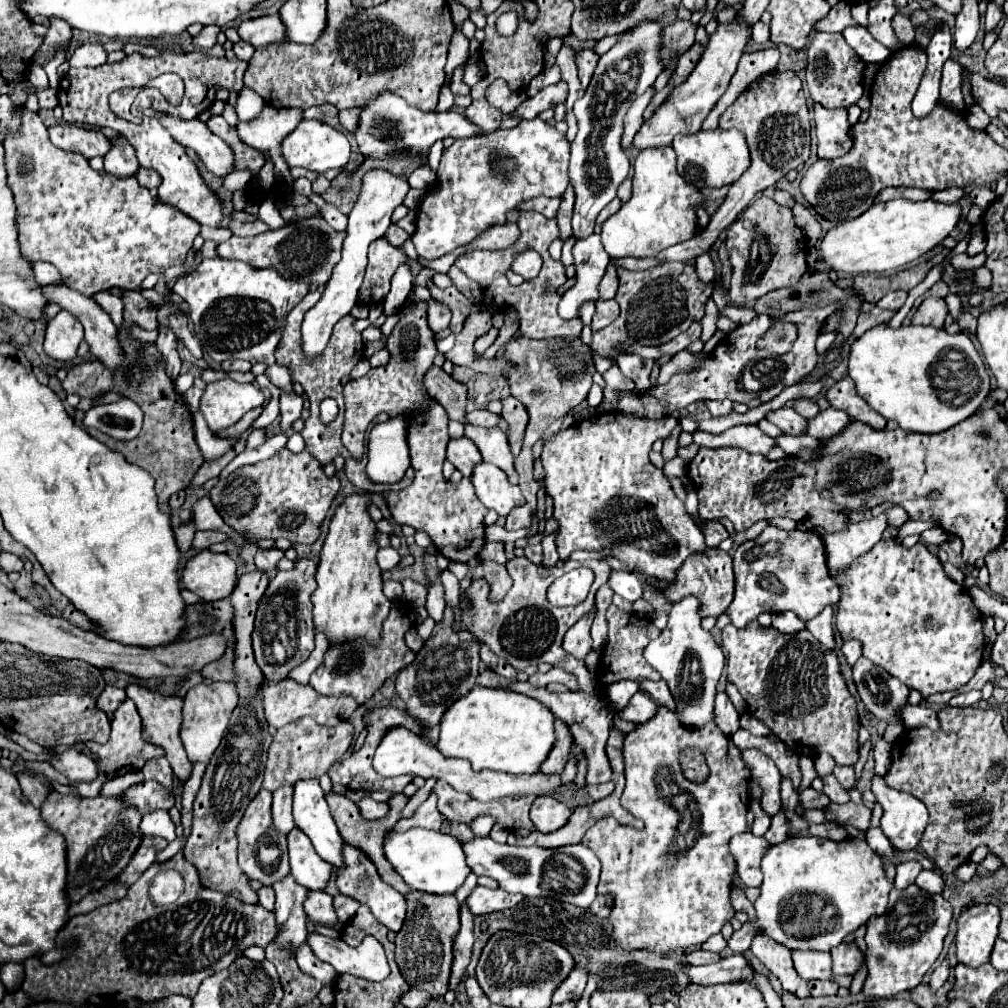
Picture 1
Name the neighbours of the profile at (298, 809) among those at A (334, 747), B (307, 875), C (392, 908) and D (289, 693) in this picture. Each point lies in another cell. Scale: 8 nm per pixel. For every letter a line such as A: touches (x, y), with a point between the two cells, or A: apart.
A: touches (305, 778)
B: touches (313, 845)
C: touches (341, 855)
D: apart

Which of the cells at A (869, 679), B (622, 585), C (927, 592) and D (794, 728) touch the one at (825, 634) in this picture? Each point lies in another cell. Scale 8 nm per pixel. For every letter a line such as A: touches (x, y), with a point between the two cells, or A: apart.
A: apart
B: apart
C: touches (834, 614)
D: touches (818, 640)

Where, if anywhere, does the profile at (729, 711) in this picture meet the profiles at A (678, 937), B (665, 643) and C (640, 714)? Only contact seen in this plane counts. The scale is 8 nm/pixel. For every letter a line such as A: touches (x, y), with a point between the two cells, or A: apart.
A: touches (721, 730)
B: touches (713, 708)
C: apart

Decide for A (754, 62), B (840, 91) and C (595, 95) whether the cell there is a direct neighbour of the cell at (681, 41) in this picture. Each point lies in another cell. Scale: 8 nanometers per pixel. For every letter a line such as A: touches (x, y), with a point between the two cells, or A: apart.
A: apart
B: apart
C: touches (662, 47)

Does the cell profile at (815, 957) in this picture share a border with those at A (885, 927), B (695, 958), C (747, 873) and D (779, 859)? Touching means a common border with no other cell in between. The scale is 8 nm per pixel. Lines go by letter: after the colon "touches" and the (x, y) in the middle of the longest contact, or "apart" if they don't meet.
A: apart
B: apart
C: apart
D: touches (810, 948)

